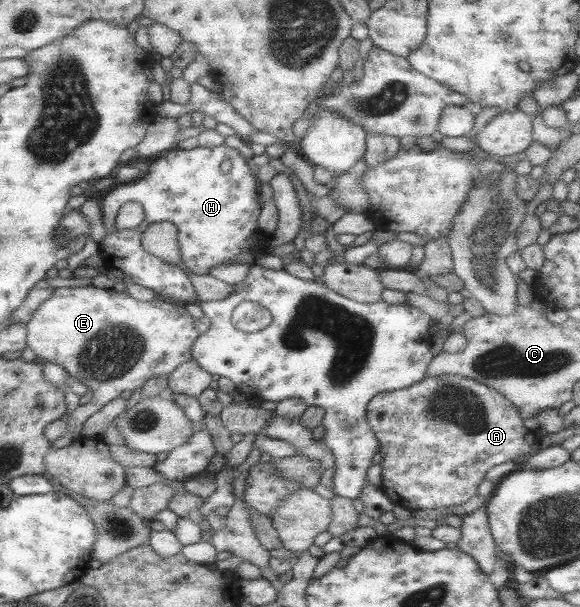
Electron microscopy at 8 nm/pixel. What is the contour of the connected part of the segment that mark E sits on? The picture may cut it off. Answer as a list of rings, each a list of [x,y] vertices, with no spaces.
[[[84,287],[54,288],[52,294],[33,310],[25,325],[25,344],[35,355],[35,361],[53,363],[61,367],[67,376],[91,390],[91,399],[77,406],[69,415],[46,425],[43,435],[50,443],[74,429],[80,431],[83,422],[103,405],[119,398],[123,391],[139,390],[151,378],[167,378],[177,365],[191,361],[191,345],[199,336],[195,321],[182,304],[172,303],[155,296],[149,301],[138,301],[126,293],[113,289]]]

